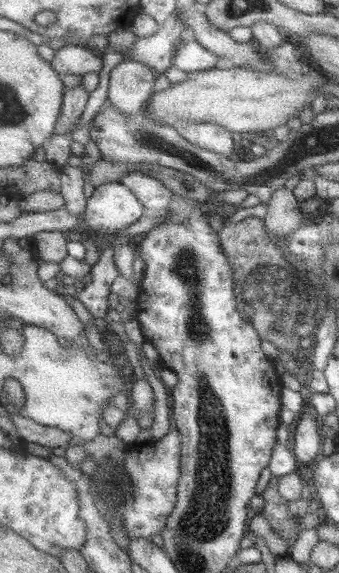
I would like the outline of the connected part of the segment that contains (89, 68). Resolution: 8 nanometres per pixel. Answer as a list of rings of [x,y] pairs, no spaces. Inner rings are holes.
[[[70,44],[56,50],[52,65],[59,74],[84,76],[91,72],[101,72],[103,57],[84,46]]]

